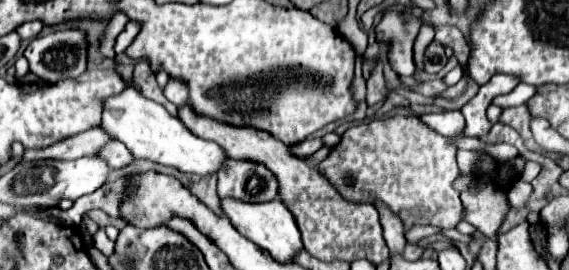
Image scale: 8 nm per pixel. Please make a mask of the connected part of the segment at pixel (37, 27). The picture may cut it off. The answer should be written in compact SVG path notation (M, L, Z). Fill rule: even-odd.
M35 20L35 22L25 22L25 24L17 26L17 32L19 32L21 40L31 40L31 38L39 36L41 28L43 28L43 24L39 20Z

